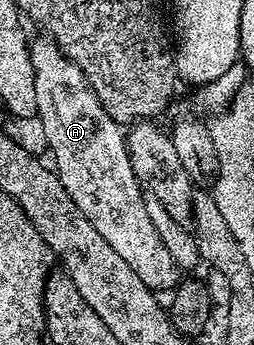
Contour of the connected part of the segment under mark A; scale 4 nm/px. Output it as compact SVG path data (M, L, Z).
M32 38L29 43L36 87L36 109L41 125L45 125L49 155L50 158L55 158L53 167L61 185L65 185L65 193L73 197L73 205L77 205L77 209L81 209L81 213L85 213L85 217L93 221L93 229L97 229L97 233L101 233L101 237L109 241L109 249L113 249L131 266L133 273L137 273L137 277L145 281L149 290L157 292L174 288L180 282L181 267L175 262L173 253L169 253L165 242L158 235L152 212L147 212L148 200L133 173L124 128L113 117L109 117L97 93L93 93L89 81L84 77L83 70L69 57L65 57L52 39L42 38Z

